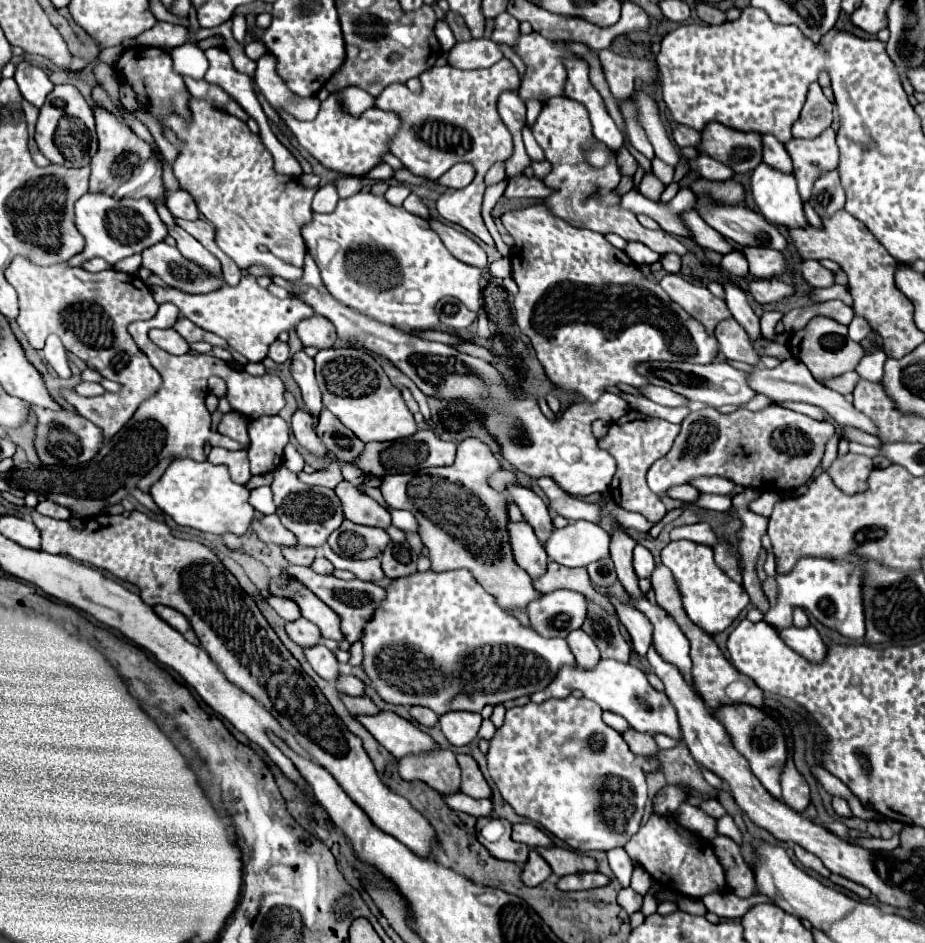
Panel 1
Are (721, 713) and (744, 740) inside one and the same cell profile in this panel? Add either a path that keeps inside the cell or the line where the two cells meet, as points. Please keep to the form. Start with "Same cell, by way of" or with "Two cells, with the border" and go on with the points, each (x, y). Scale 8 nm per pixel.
Same cell, by way of (734, 725)

